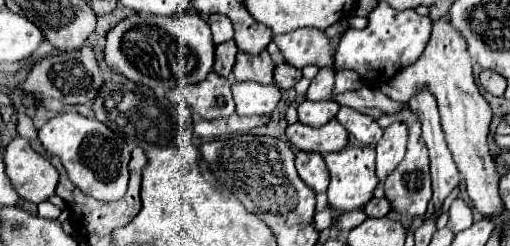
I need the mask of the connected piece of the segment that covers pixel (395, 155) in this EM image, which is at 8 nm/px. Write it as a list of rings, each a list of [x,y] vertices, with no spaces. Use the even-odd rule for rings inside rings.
[[[394,122],[384,130],[384,136],[376,144],[376,174],[380,182],[394,172],[398,162],[402,162],[408,144],[408,126],[404,122]]]

